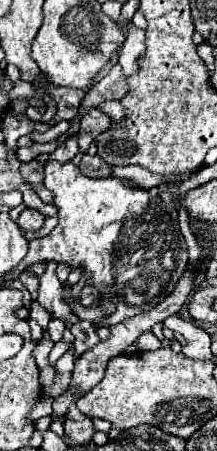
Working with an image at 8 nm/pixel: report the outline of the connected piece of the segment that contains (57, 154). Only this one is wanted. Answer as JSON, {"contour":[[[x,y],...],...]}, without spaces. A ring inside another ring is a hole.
{"contour":[[[71,137],[65,141],[65,145],[59,145],[55,151],[51,154],[41,154],[37,157],[41,161],[41,165],[45,165],[47,161],[55,159],[59,163],[65,163],[65,161],[71,161],[75,155],[77,155],[77,137]]]}

